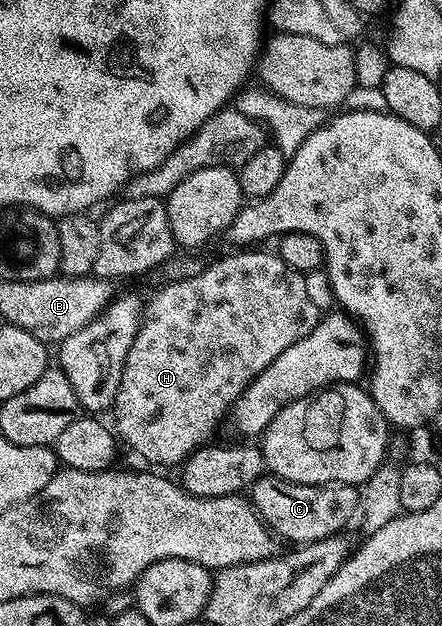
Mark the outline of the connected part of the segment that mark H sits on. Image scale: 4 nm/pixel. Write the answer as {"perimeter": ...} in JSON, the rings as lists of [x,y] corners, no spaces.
{"perimeter":[[[234,250],[238,252],[234,252],[231,256],[226,256],[223,260],[218,260],[213,264],[213,262],[207,263],[206,268],[202,273],[196,275],[195,277],[188,278],[187,280],[182,281],[172,281],[170,284],[163,284],[161,287],[157,289],[153,294],[154,297],[151,298],[150,301],[145,301],[144,307],[140,312],[140,319],[138,322],[138,333],[136,334],[136,338],[132,342],[132,346],[128,350],[128,358],[124,362],[124,370],[122,371],[122,377],[120,378],[120,386],[116,390],[116,398],[114,399],[114,406],[112,409],[112,417],[114,416],[114,424],[113,427],[116,429],[116,436],[119,441],[123,445],[126,444],[131,448],[132,451],[135,452],[138,456],[143,456],[144,459],[147,460],[147,465],[150,466],[158,466],[154,464],[175,464],[175,466],[181,465],[189,456],[192,455],[197,448],[203,447],[211,441],[215,439],[214,431],[218,428],[218,423],[221,422],[222,419],[227,419],[228,413],[233,409],[234,404],[240,398],[240,394],[255,378],[266,369],[270,363],[276,358],[280,358],[280,354],[284,354],[284,350],[288,350],[288,346],[292,346],[292,342],[296,342],[300,338],[304,338],[304,334],[308,334],[314,329],[315,326],[318,325],[320,319],[320,310],[316,306],[312,306],[311,300],[308,299],[308,290],[304,286],[304,282],[306,281],[305,275],[303,273],[298,272],[293,269],[292,266],[286,265],[285,262],[281,259],[278,254],[275,254],[273,251],[270,252],[250,252],[254,250]]]}

